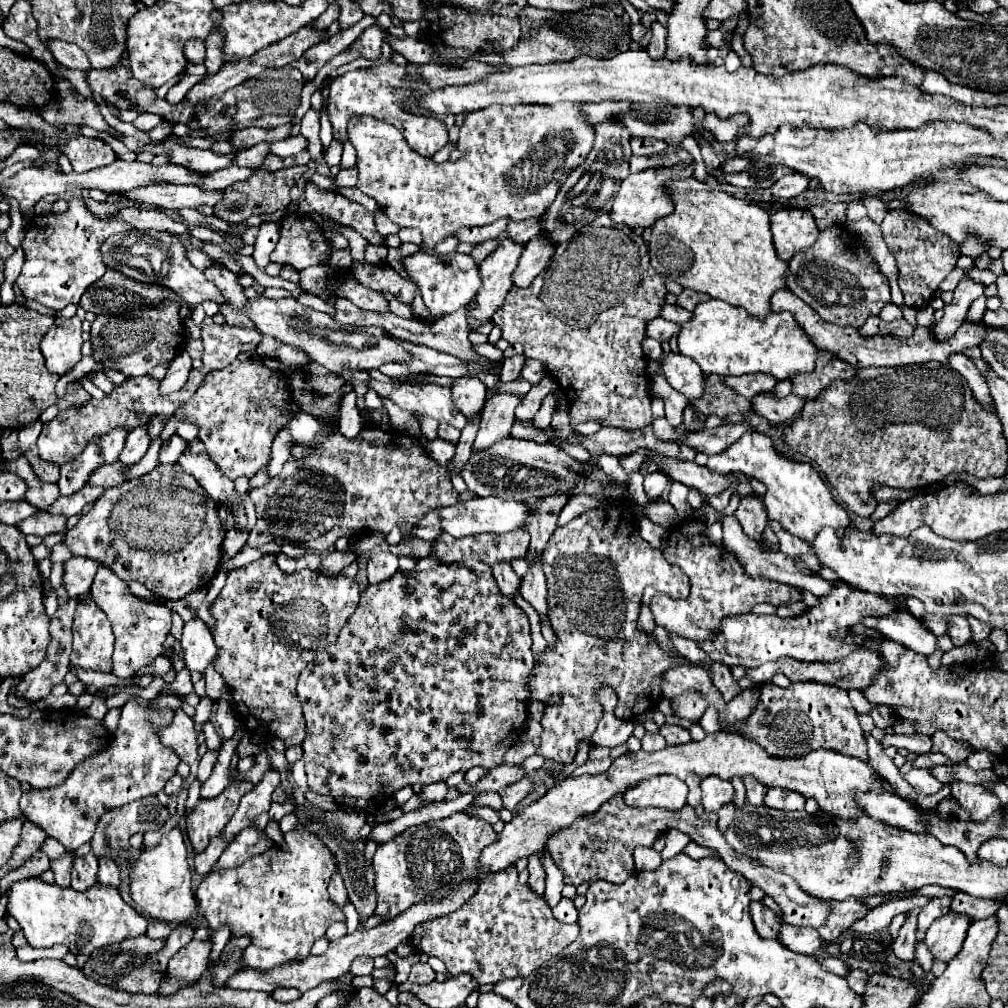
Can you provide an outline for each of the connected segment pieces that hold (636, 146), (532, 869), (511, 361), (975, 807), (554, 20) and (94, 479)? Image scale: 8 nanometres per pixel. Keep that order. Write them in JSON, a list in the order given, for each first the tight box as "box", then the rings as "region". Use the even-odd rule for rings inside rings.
[{"box":[631,138,667,156],"region":[[[631,138],[631,148],[633,148],[633,154],[653,156],[653,154],[665,152],[667,144],[665,142],[659,142],[659,140],[639,140],[639,138]]]},{"box":[527,854,545,896],"region":[[[537,854],[531,856],[531,858],[527,858],[527,870],[529,870],[527,884],[531,886],[531,890],[537,896],[543,896],[543,890],[545,890],[545,872],[543,872],[543,866],[541,866]]]},{"box":[499,356,525,382],"region":[[[513,356],[513,358],[505,358],[501,362],[501,374],[499,374],[499,382],[511,382],[519,376],[521,368],[523,368],[525,356]]]},{"box":[951,782,1001,822],"region":[[[953,782],[951,796],[969,814],[969,822],[987,822],[993,816],[993,812],[1001,808],[999,798],[989,794],[981,784]]]},{"box":[497,6,633,66],"region":[[[527,6],[521,18],[521,30],[523,34],[527,34],[527,30],[539,30],[539,38],[535,38],[535,42],[527,42],[527,38],[521,38],[515,50],[497,50],[501,56],[505,56],[507,66],[567,62],[571,58],[577,58],[579,54],[587,54],[591,58],[613,58],[615,54],[627,52],[633,42],[629,24],[617,18],[613,10],[597,6],[577,12],[551,12]]]},{"box":[89,462,127,488],"region":[[[119,462],[115,464],[107,464],[107,466],[101,466],[101,470],[95,470],[95,474],[91,474],[91,480],[89,484],[91,486],[101,486],[101,488],[109,488],[113,484],[121,484],[125,478],[123,478],[123,472],[127,468],[125,466],[119,466]]]}]

